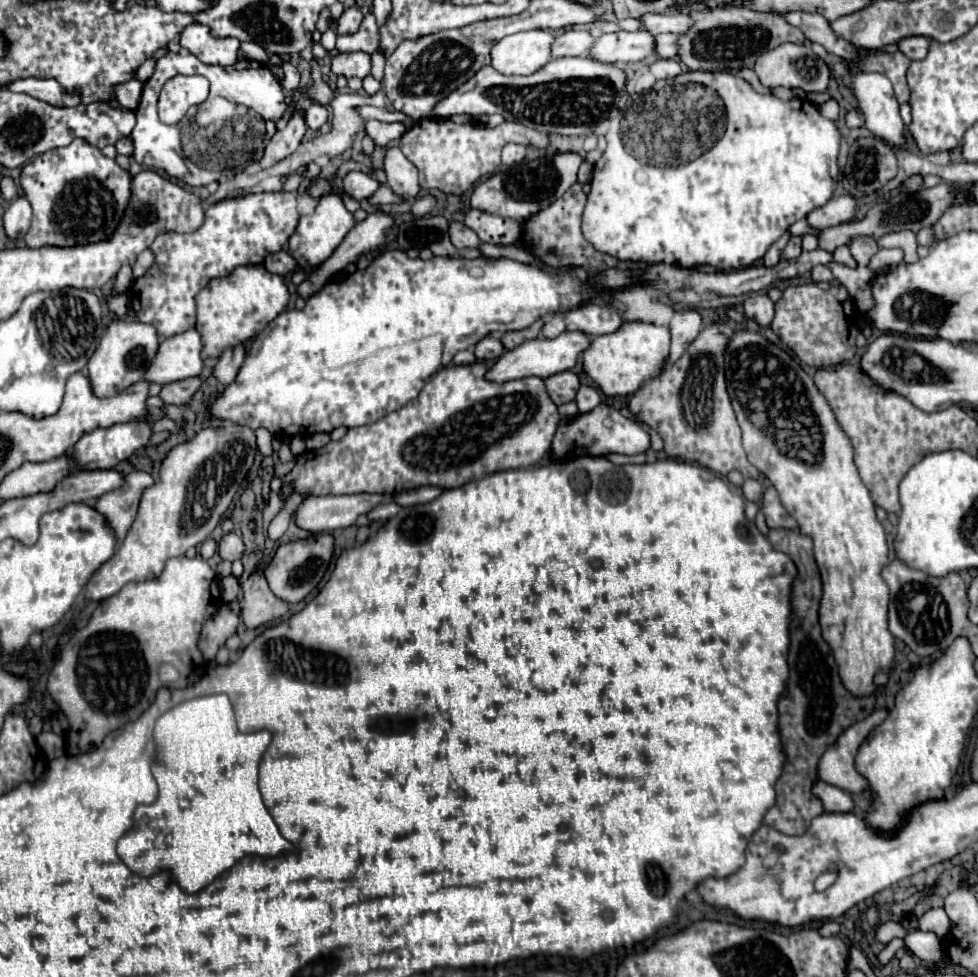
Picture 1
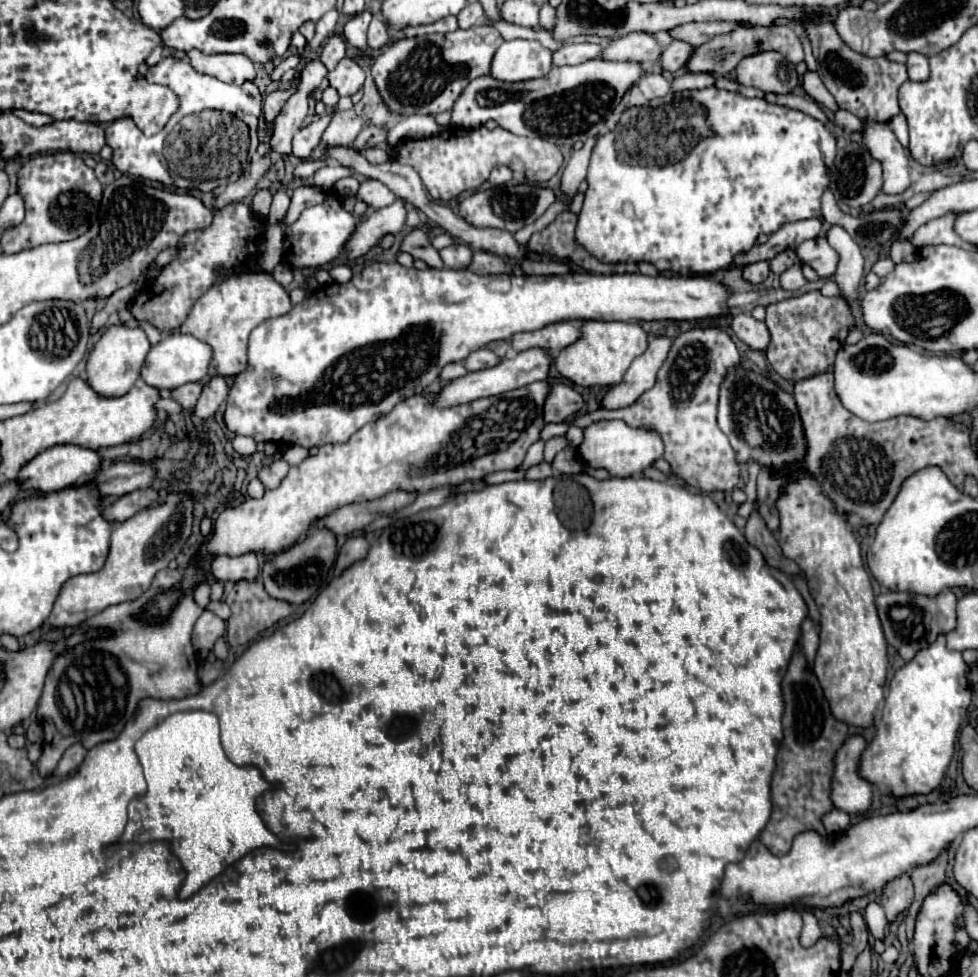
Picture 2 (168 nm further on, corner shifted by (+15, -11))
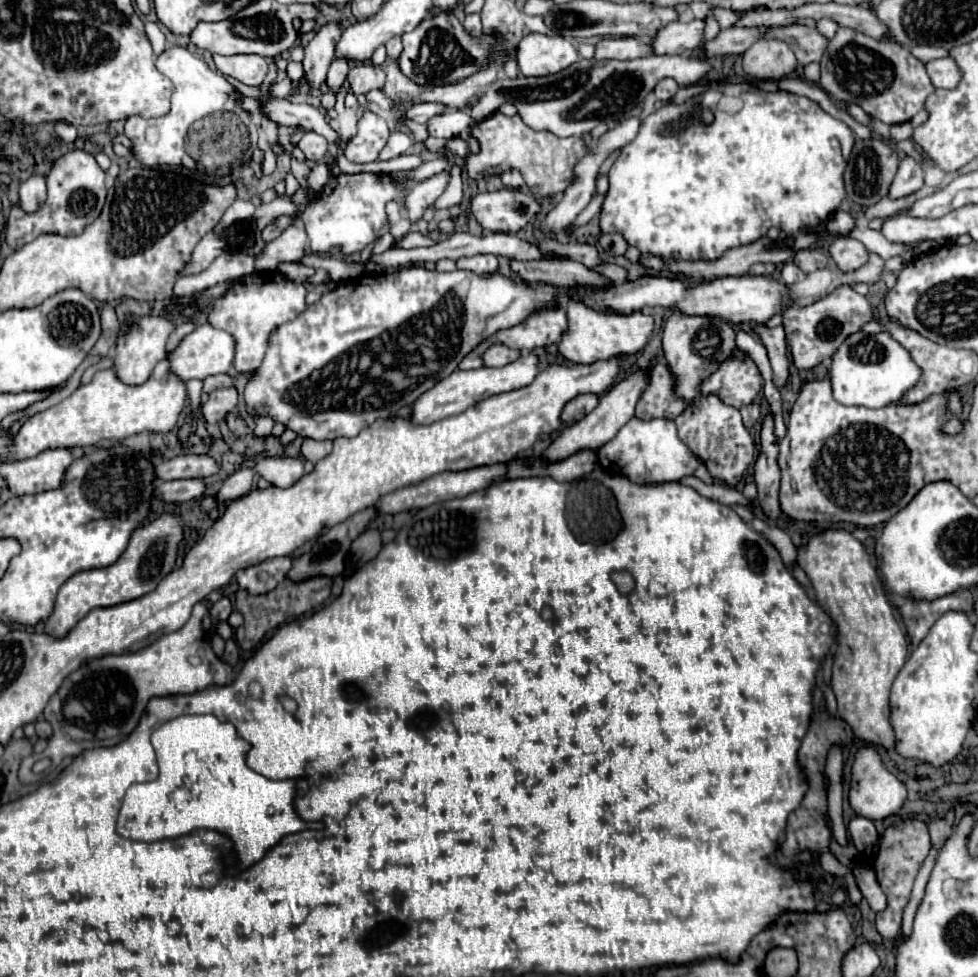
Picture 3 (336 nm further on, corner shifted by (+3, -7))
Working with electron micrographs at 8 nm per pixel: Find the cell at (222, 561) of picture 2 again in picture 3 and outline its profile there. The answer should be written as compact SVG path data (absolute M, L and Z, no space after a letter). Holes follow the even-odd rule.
M275 557L275 559L267 559L259 565L247 567L237 571L237 581L239 587L249 591L251 595L265 595L269 591L273 591L277 587L277 583L281 583L289 569L293 567L295 557Z

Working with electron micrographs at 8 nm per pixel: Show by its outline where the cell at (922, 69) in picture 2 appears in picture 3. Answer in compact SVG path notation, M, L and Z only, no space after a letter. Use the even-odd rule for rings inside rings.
M951 57L929 61L927 73L929 73L933 85L939 89L955 89L961 81L961 69Z

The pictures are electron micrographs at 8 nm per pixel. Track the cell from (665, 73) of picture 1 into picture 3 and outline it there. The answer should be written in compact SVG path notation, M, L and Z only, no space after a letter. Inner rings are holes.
M663 79L663 81L657 83L657 87L655 87L655 97L657 97L659 101L667 101L667 99L671 99L677 91L679 91L679 85L677 85L673 79Z

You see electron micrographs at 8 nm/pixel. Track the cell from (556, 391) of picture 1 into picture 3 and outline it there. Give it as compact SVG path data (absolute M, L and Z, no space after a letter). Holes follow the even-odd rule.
M579 395L579 397L575 397L573 401L569 401L565 405L565 409L561 413L563 423L571 425L575 421L581 421L587 413L591 413L597 407L597 403L599 403L597 395Z

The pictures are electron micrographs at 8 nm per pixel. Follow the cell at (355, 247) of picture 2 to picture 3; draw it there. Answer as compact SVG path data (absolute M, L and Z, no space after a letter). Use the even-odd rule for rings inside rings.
M441 171L439 175L433 175L425 181L415 183L409 189L409 195L405 195L405 213L411 217L411 221L415 223L417 219L421 219L423 211L427 207L431 207L435 203L435 199L445 191L445 187L449 185L451 175L447 171Z

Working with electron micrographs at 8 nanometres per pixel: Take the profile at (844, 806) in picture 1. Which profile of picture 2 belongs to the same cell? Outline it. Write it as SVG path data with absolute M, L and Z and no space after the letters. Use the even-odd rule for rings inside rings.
M831 809L821 817L821 823L825 825L825 831L829 835L841 835L841 831L845 831L845 827L849 825L849 815L841 809Z

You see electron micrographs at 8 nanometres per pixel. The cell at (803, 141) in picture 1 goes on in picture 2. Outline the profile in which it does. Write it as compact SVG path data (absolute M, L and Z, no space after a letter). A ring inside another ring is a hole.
M715 87L691 91L691 93L715 93L715 109L705 107L701 101L681 95L671 95L661 99L659 103L649 103L643 107L631 107L625 111L619 127L615 131L609 131L597 139L597 145L591 155L589 163L589 189L585 191L585 203L579 213L577 229L575 229L575 241L583 249L587 249L595 259L603 263L653 263L659 271L671 271L677 275L709 275L717 273L721 269L727 269L735 263L735 257L741 253L747 253L761 233L771 235L777 231L783 223L821 217L821 195L825 187L829 185L829 175L821 157L819 149L819 137L825 131L825 125L817 119L789 107L767 103L765 99L745 99L741 95L721 91ZM699 119L699 121L697 121ZM707 119L713 119L713 129L707 125ZM695 121L701 123L695 133ZM697 135L697 141L695 141Z

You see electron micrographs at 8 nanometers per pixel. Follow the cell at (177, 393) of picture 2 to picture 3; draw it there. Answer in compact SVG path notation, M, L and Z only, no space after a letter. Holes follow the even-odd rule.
M213 375L213 377L207 377L203 381L203 391L205 393L211 393L215 389L221 389L221 387L231 387L233 385L233 377L231 375Z

